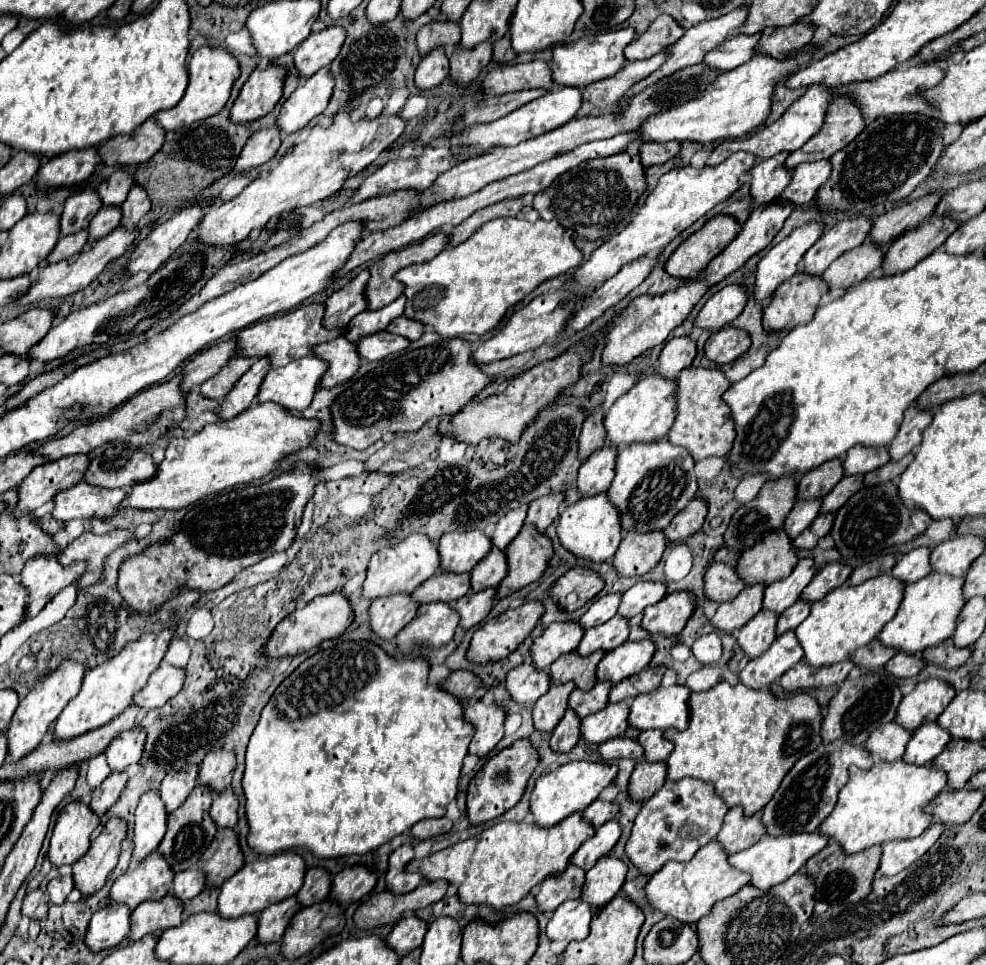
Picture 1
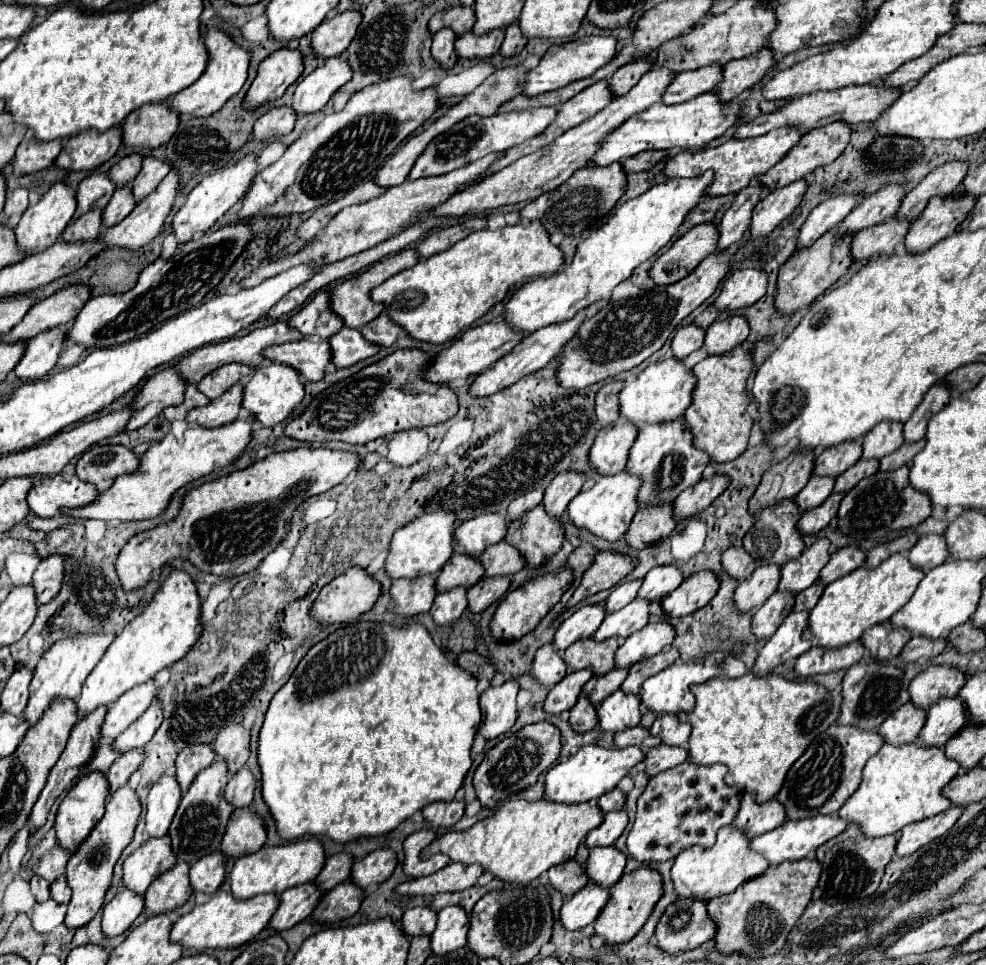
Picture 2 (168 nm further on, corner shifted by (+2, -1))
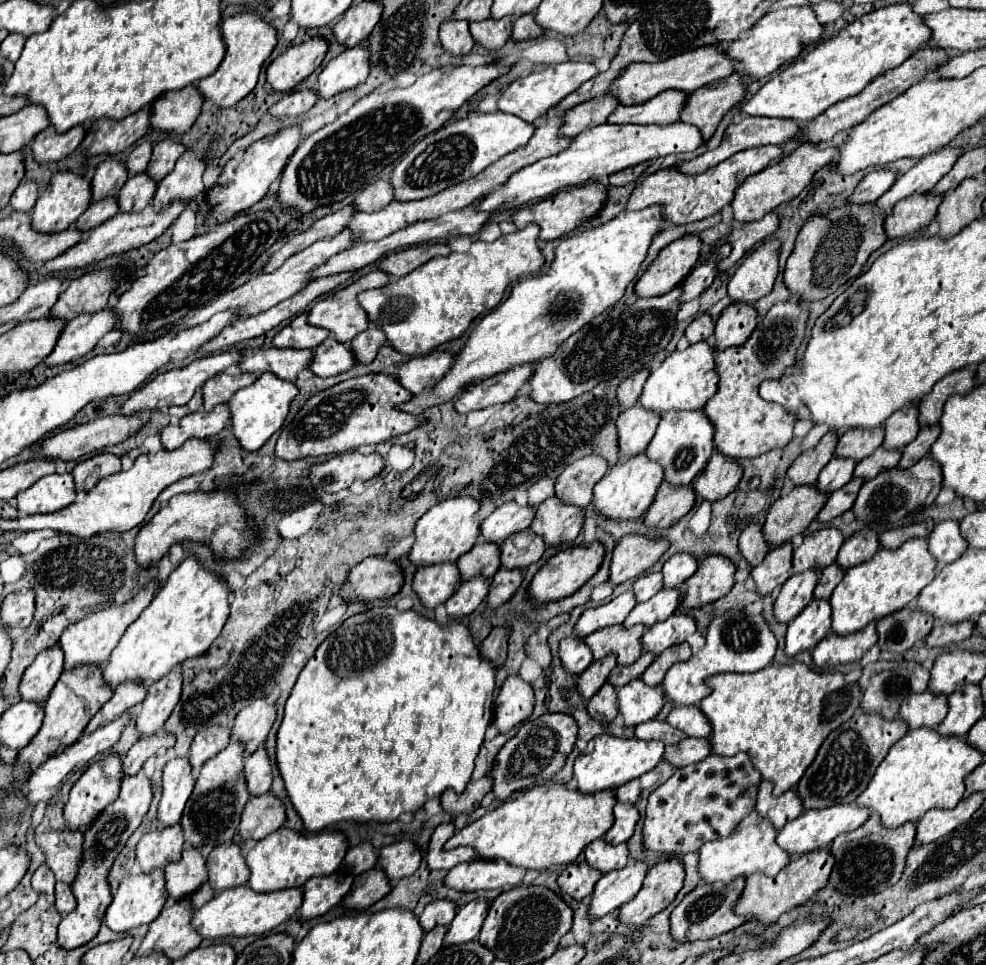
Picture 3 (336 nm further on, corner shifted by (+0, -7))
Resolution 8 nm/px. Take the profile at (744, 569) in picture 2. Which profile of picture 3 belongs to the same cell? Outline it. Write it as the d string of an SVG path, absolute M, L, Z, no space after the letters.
M750 524L750 526L746 526L746 530L740 534L738 550L740 550L742 558L746 558L752 568L758 566L758 564L764 560L768 548L766 548L766 544L764 544L762 526L760 526L760 524Z

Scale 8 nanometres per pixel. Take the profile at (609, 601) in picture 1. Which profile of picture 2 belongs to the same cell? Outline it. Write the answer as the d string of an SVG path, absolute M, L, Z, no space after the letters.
M632 580L632 582L624 582L620 586L616 586L610 594L610 598L606 600L608 604L608 612L616 612L620 608L624 608L626 604L630 604L636 594L638 594L638 588L642 586L642 580Z

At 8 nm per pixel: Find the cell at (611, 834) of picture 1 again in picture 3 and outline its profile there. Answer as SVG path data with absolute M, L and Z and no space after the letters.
M616 804L614 806L614 824L612 828L602 836L604 842L610 842L610 844L622 844L626 842L632 832L634 832L634 826L638 822L638 810L634 806L628 806L628 804Z

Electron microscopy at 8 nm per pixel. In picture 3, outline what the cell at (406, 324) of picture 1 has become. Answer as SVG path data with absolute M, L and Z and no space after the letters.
M372 326L372 328L364 330L362 334L358 334L358 336L352 340L350 346L352 346L354 354L356 354L356 360L362 362L362 364L368 364L368 362L372 362L372 360L376 358L380 346L384 346L386 342L388 342L388 340L386 340L386 334L384 334L380 328Z

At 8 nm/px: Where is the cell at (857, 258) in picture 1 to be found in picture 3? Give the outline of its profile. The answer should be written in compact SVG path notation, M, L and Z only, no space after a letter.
M914 194L900 200L884 218L884 234L888 240L906 238L922 228L926 228L938 210L940 196Z

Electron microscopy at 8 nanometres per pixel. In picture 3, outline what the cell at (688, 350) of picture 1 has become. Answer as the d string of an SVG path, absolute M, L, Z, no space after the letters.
M700 314L688 328L686 328L686 338L690 344L708 340L714 334L714 322L708 314Z

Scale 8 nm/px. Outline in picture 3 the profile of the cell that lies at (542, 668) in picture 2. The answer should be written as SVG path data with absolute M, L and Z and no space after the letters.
M574 636L560 640L558 656L568 674L582 674L592 662L592 654L588 646L584 646L584 640L578 640Z

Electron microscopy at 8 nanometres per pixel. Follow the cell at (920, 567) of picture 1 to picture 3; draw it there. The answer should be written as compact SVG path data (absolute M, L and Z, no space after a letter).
M954 520L940 522L928 538L928 550L936 558L938 570L944 568L946 564L958 560L966 552L966 542L960 536L958 522L954 522Z

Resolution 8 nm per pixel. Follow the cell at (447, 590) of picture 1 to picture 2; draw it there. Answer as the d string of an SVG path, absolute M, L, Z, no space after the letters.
M454 552L454 556L440 570L436 578L436 588L438 592L446 592L456 586L472 588L482 576L484 576L484 568L478 564L478 558L466 556L464 552L462 554Z

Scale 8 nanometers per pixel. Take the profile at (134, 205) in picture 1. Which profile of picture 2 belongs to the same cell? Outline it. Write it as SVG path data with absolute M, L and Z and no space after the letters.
M144 158L142 162L142 170L138 174L138 178L132 182L134 186L134 196L136 200L146 198L146 194L150 194L162 180L164 176L170 172L170 164L158 158Z

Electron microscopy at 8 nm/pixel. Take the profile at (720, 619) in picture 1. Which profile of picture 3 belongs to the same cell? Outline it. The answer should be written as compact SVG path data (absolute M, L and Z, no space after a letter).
M784 544L768 552L764 562L752 568L756 594L768 596L778 586L782 586L790 578L790 564L792 564L792 544Z

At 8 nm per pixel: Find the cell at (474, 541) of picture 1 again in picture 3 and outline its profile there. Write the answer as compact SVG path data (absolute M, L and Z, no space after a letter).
M506 502L496 508L482 524L480 524L480 540L500 544L506 538L526 530L536 514L536 508L516 506L516 502Z

